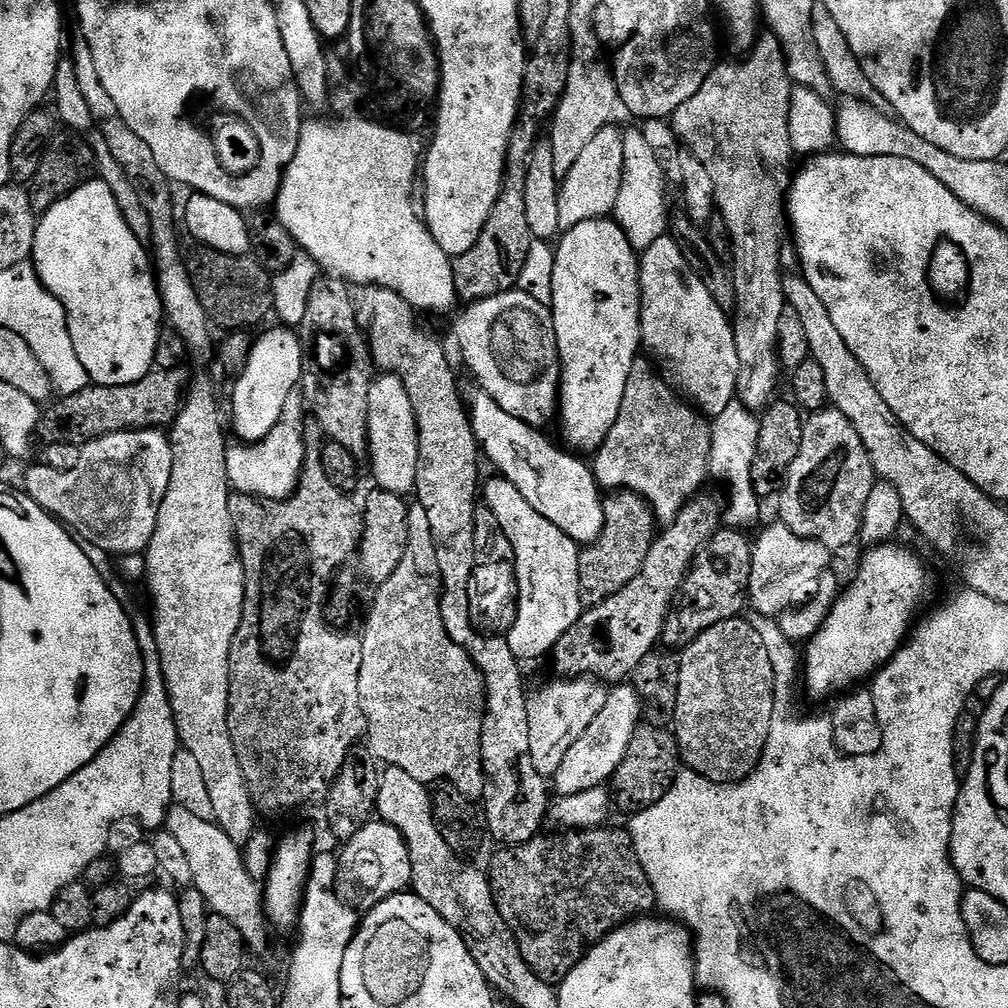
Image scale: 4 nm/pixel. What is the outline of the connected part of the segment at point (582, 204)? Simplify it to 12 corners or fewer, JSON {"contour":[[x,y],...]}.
{"contour":[[598,130],[560,185],[561,229],[604,218],[624,181],[624,133]]}

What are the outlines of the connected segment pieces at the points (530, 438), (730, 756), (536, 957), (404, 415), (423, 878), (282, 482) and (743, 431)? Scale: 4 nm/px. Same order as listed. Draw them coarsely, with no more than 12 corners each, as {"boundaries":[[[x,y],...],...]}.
{"boundaries":[[[487,392],[470,400],[483,455],[581,546],[604,528],[595,471]],[[755,623],[688,641],[674,731],[715,784],[755,773],[776,675]],[[631,835],[500,850],[490,883],[522,958],[558,986],[657,907]],[[398,374],[370,386],[376,484],[416,487],[420,435]],[[389,767],[379,819],[404,835],[411,891],[432,900],[433,797],[425,781]],[[281,422],[266,439],[236,446],[228,482],[261,500],[300,485],[304,440]],[[732,400],[713,419],[709,477],[732,486],[731,504],[748,502],[753,490],[757,413]]]}

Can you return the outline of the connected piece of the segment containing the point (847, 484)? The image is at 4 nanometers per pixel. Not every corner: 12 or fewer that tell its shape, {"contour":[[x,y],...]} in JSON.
{"contour":[[804,420],[779,519],[829,550],[857,542],[876,479],[851,422]]}

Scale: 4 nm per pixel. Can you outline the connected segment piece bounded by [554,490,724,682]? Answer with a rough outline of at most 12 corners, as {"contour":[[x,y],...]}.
{"contour":[[701,491],[554,656],[624,682],[661,643],[724,508]]}

